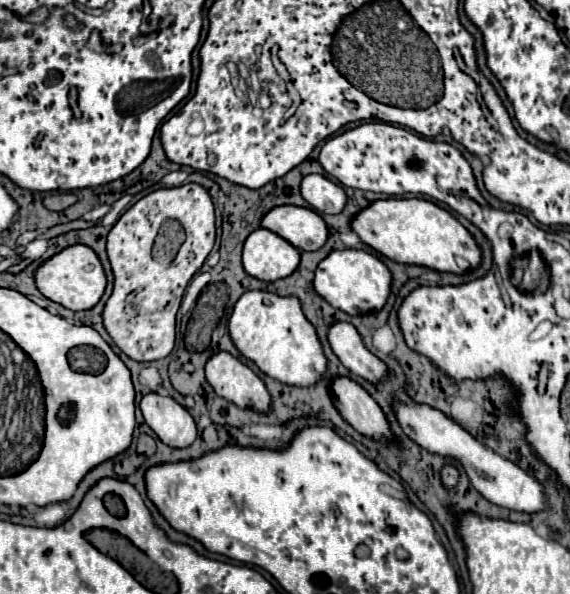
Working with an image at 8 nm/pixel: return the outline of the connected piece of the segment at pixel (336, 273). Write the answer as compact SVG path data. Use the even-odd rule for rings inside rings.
M335 250L317 266L313 286L317 294L321 294L321 298L325 298L333 308L343 310L349 316L359 316L383 310L391 292L391 272L379 258L369 252Z

